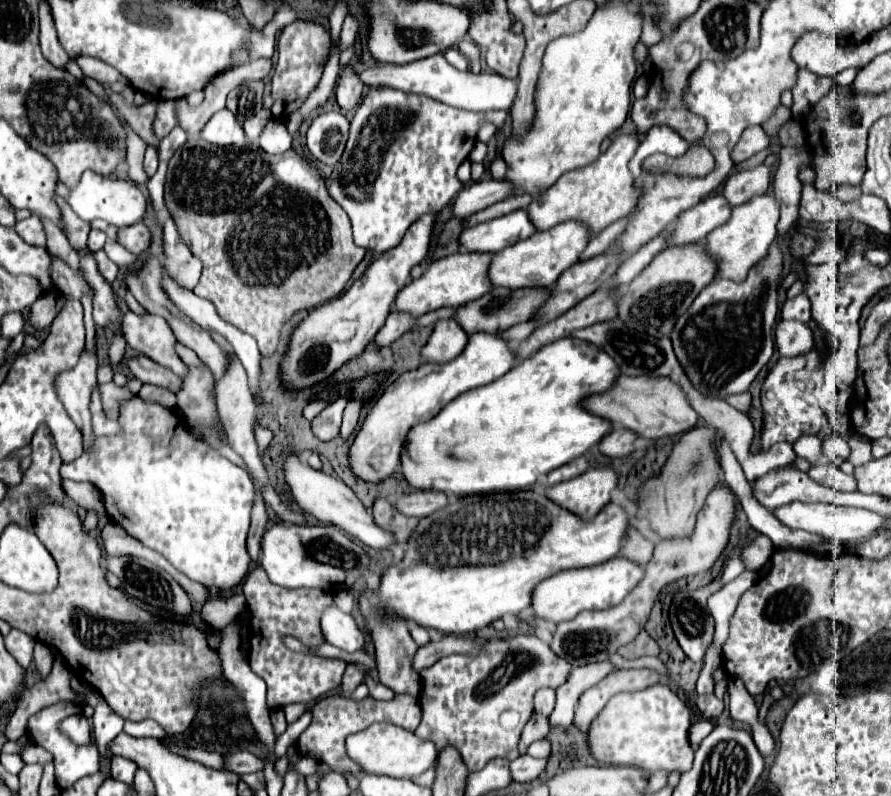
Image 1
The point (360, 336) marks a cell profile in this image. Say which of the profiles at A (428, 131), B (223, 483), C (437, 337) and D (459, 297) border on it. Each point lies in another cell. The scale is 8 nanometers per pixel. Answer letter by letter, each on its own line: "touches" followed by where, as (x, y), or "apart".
A: touches (406, 232)
B: apart
C: apart
D: touches (398, 293)

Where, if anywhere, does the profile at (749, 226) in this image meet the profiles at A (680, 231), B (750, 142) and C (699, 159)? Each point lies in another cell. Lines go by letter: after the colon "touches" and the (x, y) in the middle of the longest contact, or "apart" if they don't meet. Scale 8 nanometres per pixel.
A: touches (720, 224)
B: apart
C: apart

